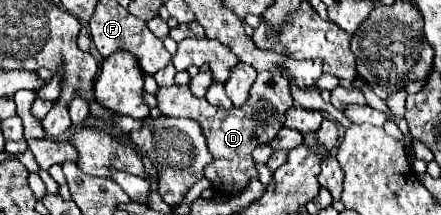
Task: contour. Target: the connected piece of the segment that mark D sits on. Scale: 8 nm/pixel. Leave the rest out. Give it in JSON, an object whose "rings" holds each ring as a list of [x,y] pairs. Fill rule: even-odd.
{"rings":[[[260,72],[252,86],[248,102],[242,108],[224,110],[224,108],[210,106],[206,102],[206,98],[194,98],[194,94],[190,94],[188,86],[178,86],[178,84],[160,88],[156,98],[158,98],[158,108],[162,110],[164,116],[192,118],[200,124],[208,150],[214,158],[204,168],[204,178],[212,182],[212,188],[218,196],[238,196],[248,186],[250,178],[258,176],[254,160],[252,160],[252,150],[262,142],[272,142],[272,138],[282,128],[282,118],[284,118],[286,110],[294,102],[288,80],[278,72],[276,74]]]}

